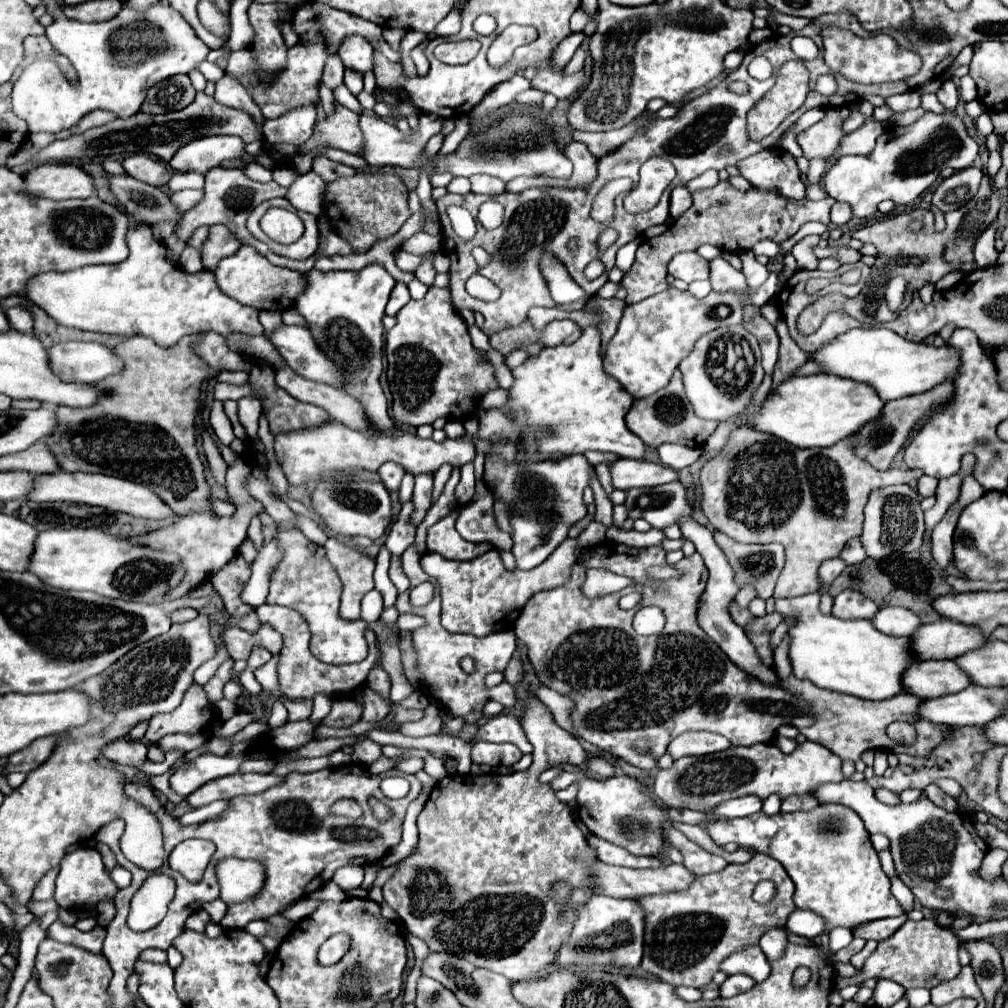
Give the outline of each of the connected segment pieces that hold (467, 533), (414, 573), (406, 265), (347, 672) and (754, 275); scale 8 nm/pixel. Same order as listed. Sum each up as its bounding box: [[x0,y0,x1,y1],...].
[[456,452,512,550],[402,544,436,588],[394,250,424,272],[256,604,378,700],[740,252,768,288]]

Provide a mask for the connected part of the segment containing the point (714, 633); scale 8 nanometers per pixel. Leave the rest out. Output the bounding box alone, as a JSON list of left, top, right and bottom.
[678,516,780,686]

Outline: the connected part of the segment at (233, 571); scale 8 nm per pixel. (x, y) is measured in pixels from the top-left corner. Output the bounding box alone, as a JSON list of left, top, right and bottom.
[210,556,252,618]

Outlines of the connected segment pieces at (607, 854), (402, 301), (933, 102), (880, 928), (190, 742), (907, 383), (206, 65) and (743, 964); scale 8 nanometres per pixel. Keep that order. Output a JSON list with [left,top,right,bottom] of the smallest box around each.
[[588,836,664,868],[386,284,410,316],[922,94,946,114],[852,916,906,940],[156,732,206,752],[812,326,960,402],[198,62,224,82],[720,944,770,982]]

